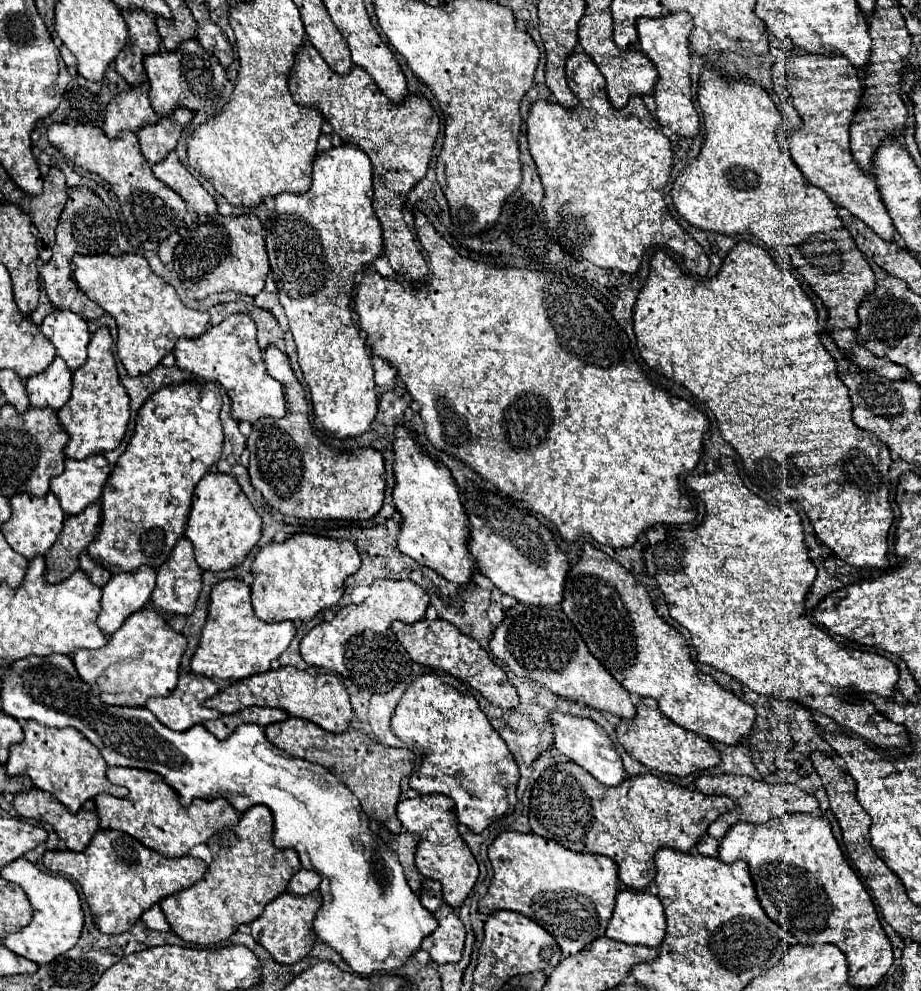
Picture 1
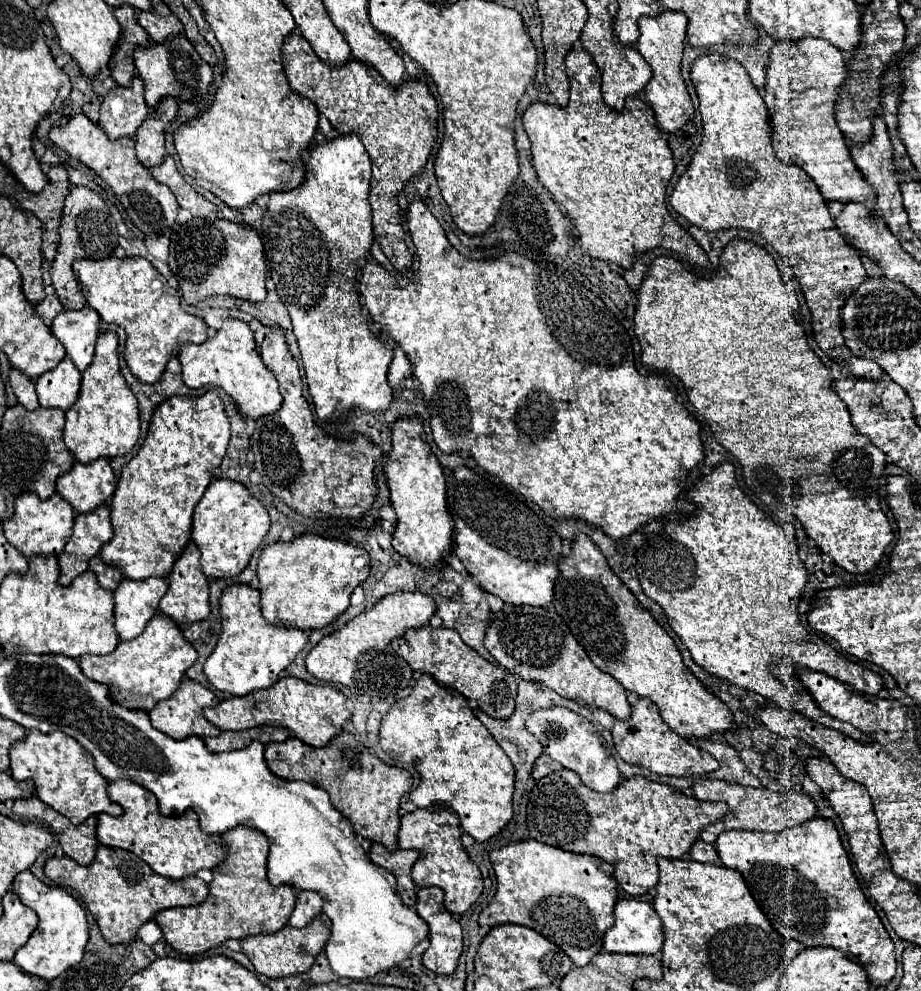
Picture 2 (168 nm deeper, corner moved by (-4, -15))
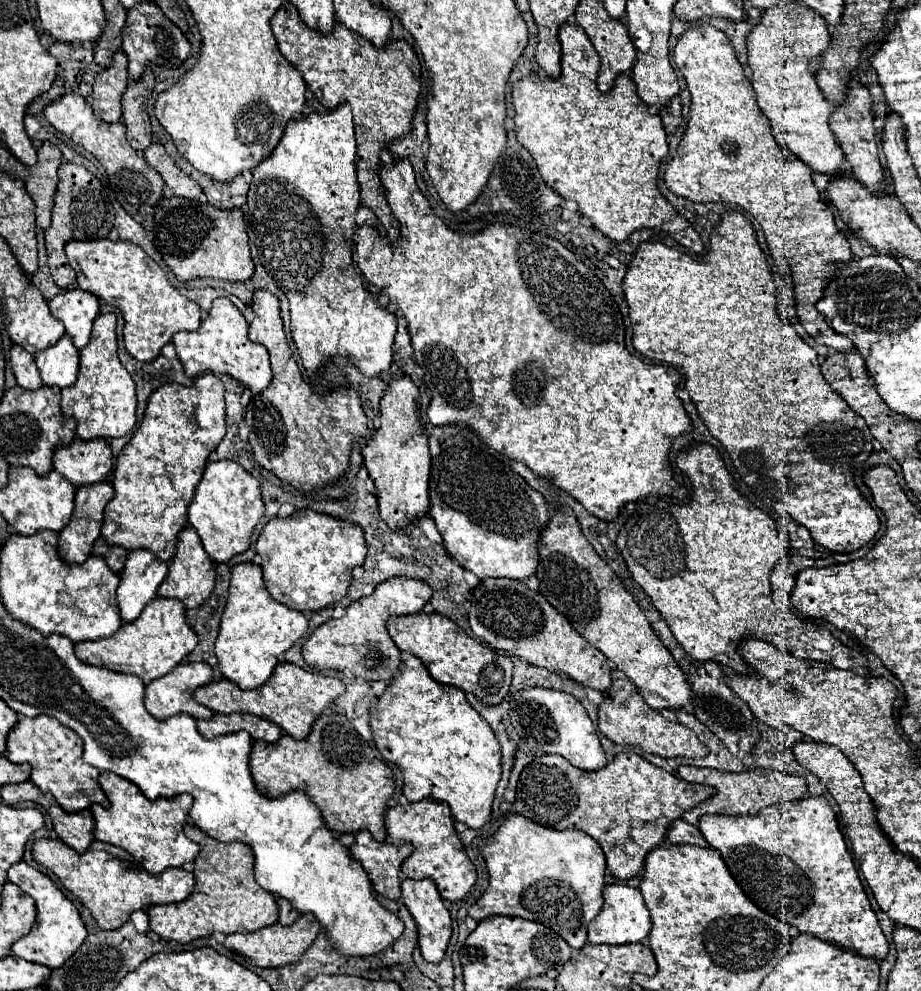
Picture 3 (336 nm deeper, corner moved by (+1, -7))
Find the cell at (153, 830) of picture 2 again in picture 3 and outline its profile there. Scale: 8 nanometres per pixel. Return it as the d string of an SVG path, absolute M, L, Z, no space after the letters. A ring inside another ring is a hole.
M104 772L100 774L100 786L104 794L110 800L110 808L92 806L94 814L94 838L100 842L114 844L118 848L124 848L130 852L150 874L162 874L170 866L184 866L186 862L192 862L196 854L200 852L200 846L184 834L184 824L188 822L190 812L190 794L180 794L170 800L146 800L146 796L126 778L120 778L118 774Z

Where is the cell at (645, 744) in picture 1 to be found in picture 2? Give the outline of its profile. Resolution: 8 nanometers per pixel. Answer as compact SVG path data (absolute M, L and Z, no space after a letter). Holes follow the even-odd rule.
M639 698L631 704L631 718L629 720L619 720L615 718L613 724L613 744L617 754L621 756L621 760L629 762L629 764L639 764L649 768L655 774L665 774L665 776L703 776L707 772L713 772L719 768L719 762L703 752L701 748L693 746L689 740L681 738L679 734L675 734L663 720L661 714L657 710L657 706L647 700L647 698Z

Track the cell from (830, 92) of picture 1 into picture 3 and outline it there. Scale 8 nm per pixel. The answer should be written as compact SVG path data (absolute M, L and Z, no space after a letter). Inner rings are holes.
M778 4L778 8L770 8L762 14L762 20L754 26L754 30L748 36L748 66L752 70L752 86L758 98L758 106L770 120L776 142L782 142L814 172L838 176L842 172L842 164L846 158L828 126L828 118L832 114L830 104L826 102L816 84L816 70L820 64L818 60L824 54L824 50L830 48L830 44L830 32L822 16L810 12L810 8L802 8L802 4Z

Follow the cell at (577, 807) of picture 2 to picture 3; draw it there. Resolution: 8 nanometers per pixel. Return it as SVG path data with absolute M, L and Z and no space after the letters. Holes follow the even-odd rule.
M636 752L618 754L606 768L598 772L582 772L580 768L574 768L566 758L558 754L544 754L522 770L514 808L518 814L530 818L532 822L544 828L554 828L554 830L576 828L580 832L586 832L602 846L606 862L608 862L608 870L618 880L630 880L638 876L640 868L644 866L646 854L666 840L666 834L672 822L676 818L682 818L684 812L692 810L694 806L708 800L710 796L714 796L714 788L706 784L702 786L702 784L684 782L676 774L656 768L654 764L638 756Z

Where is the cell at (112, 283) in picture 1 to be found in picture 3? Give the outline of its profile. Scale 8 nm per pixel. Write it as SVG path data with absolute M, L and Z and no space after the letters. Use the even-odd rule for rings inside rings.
M92 240L92 242L70 242L66 244L66 256L76 272L78 286L106 304L116 306L124 316L124 346L126 352L140 360L154 360L162 346L172 342L172 336L180 330L196 330L202 322L200 306L182 296L166 278L164 270L136 244Z

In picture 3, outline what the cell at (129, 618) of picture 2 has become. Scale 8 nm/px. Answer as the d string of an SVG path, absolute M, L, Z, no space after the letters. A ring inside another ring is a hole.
M134 550L128 554L116 590L116 604L124 624L136 620L144 606L156 598L156 590L166 574L168 564L158 560L152 552Z

